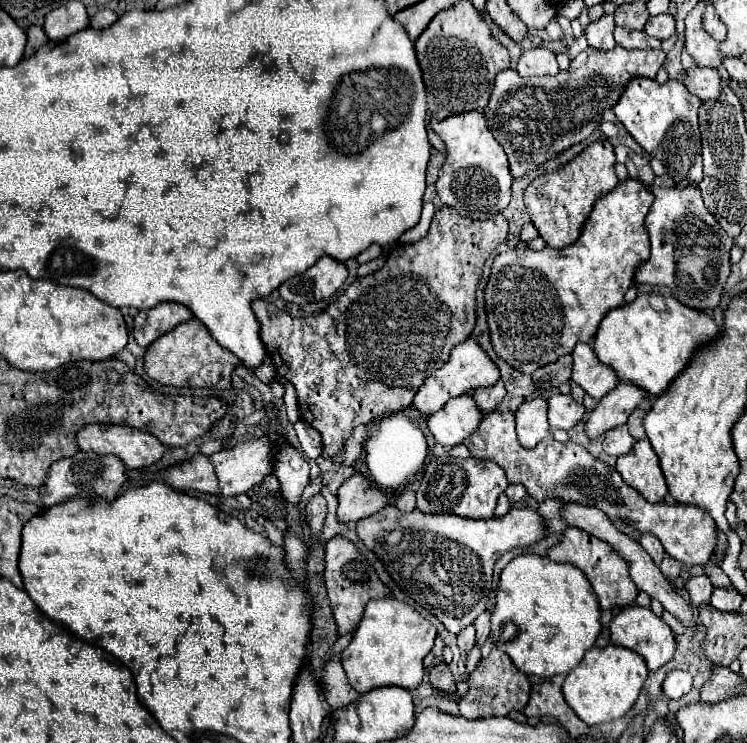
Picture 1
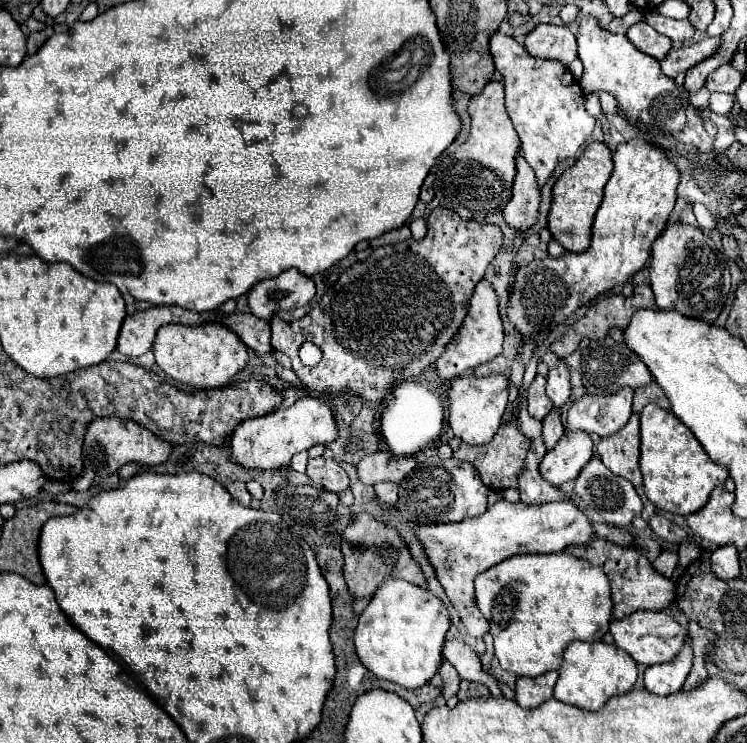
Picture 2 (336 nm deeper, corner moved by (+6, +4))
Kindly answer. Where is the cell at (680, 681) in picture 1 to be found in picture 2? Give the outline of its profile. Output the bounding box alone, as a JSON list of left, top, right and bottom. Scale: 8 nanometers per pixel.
[644,639,692,695]

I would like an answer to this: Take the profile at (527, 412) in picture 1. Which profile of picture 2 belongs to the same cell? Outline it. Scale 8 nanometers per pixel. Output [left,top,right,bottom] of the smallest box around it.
[528,375,552,419]

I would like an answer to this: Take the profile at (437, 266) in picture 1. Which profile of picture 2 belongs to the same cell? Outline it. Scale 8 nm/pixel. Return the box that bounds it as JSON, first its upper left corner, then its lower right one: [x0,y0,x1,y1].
[272,207,502,401]

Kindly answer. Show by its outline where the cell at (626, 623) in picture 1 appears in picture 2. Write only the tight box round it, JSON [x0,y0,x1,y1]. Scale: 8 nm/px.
[610,611,688,665]

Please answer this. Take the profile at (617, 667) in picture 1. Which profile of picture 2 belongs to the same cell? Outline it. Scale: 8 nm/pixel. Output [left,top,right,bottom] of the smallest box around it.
[554,641,636,711]

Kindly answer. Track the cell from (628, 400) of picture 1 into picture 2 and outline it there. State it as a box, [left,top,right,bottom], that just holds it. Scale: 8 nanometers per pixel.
[538,431,592,487]

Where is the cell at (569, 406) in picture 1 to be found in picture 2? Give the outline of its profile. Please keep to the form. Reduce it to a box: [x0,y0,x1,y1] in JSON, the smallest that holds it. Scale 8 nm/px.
[546,359,570,407]

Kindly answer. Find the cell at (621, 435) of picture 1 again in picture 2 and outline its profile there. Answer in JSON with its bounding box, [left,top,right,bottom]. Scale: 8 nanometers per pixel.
[566,387,634,437]

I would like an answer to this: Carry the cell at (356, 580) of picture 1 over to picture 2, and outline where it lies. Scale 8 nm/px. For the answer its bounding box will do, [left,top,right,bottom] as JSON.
[342,513,426,599]

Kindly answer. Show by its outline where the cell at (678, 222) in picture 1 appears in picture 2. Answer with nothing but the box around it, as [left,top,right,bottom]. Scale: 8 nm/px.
[650,223,730,323]

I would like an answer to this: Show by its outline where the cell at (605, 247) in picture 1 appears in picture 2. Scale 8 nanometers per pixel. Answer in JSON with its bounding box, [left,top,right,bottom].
[508,137,680,337]

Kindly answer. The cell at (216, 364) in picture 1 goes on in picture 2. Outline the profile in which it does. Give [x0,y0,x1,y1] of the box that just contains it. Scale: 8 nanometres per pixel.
[152,323,248,389]

